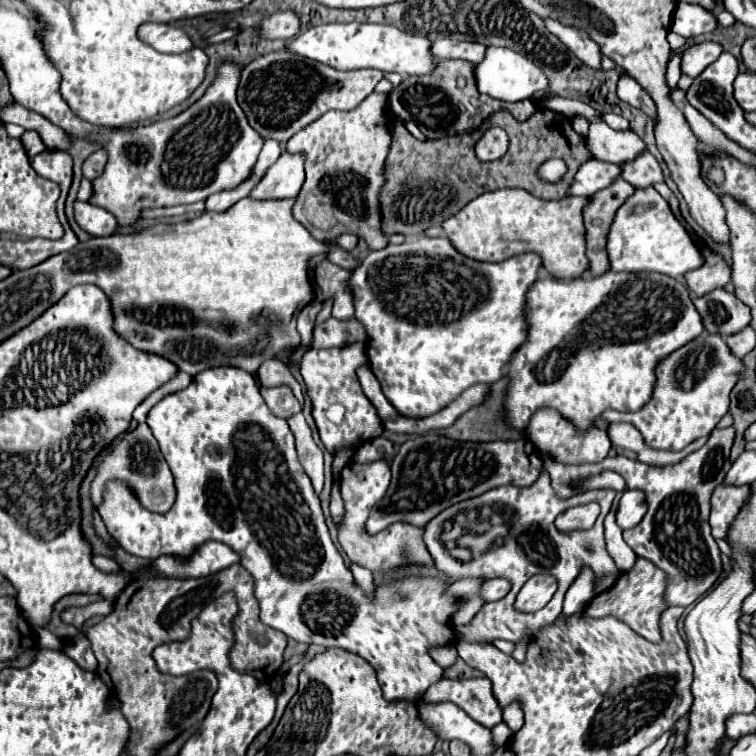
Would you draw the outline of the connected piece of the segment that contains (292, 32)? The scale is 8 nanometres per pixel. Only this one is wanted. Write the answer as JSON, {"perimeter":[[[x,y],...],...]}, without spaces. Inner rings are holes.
{"perimeter":[[[291,11],[273,13],[263,21],[263,37],[267,39],[293,39],[299,33],[299,19]]]}

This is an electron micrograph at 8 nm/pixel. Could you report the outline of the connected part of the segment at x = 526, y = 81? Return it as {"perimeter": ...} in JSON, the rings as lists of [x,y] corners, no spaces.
{"perimeter":[[[503,45],[486,46],[483,61],[473,67],[473,75],[475,75],[479,91],[481,91],[481,81],[491,81],[487,85],[487,89],[481,91],[481,93],[491,95],[491,97],[495,97],[499,101],[517,103],[517,101],[529,99],[539,89],[547,89],[547,77],[543,75],[543,71],[535,63],[531,63],[531,59],[527,59],[525,53],[515,53],[511,49],[505,49]]]}

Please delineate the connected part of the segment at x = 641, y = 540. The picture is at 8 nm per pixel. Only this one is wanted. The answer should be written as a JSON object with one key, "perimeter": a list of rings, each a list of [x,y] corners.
{"perimeter":[[[733,427],[715,429],[699,451],[687,455],[683,461],[675,465],[653,467],[637,459],[617,455],[613,459],[607,457],[601,463],[593,465],[561,465],[547,461],[547,469],[551,475],[555,495],[561,499],[569,499],[583,493],[583,481],[587,481],[591,475],[601,475],[603,471],[615,471],[625,479],[627,489],[643,491],[647,499],[647,513],[643,521],[637,527],[625,531],[623,537],[639,557],[649,559],[661,571],[665,571],[667,605],[687,607],[695,603],[719,579],[723,571],[719,547],[711,535],[709,513],[711,513],[711,495],[715,487],[721,485],[731,467],[729,451],[733,437],[735,437]]]}

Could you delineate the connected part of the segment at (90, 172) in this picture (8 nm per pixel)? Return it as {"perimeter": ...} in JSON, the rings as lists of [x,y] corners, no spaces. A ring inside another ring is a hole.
{"perimeter":[[[95,151],[93,155],[89,155],[89,157],[87,157],[87,161],[83,163],[83,177],[87,177],[89,181],[97,179],[97,177],[103,173],[105,161],[107,161],[105,151]]]}

